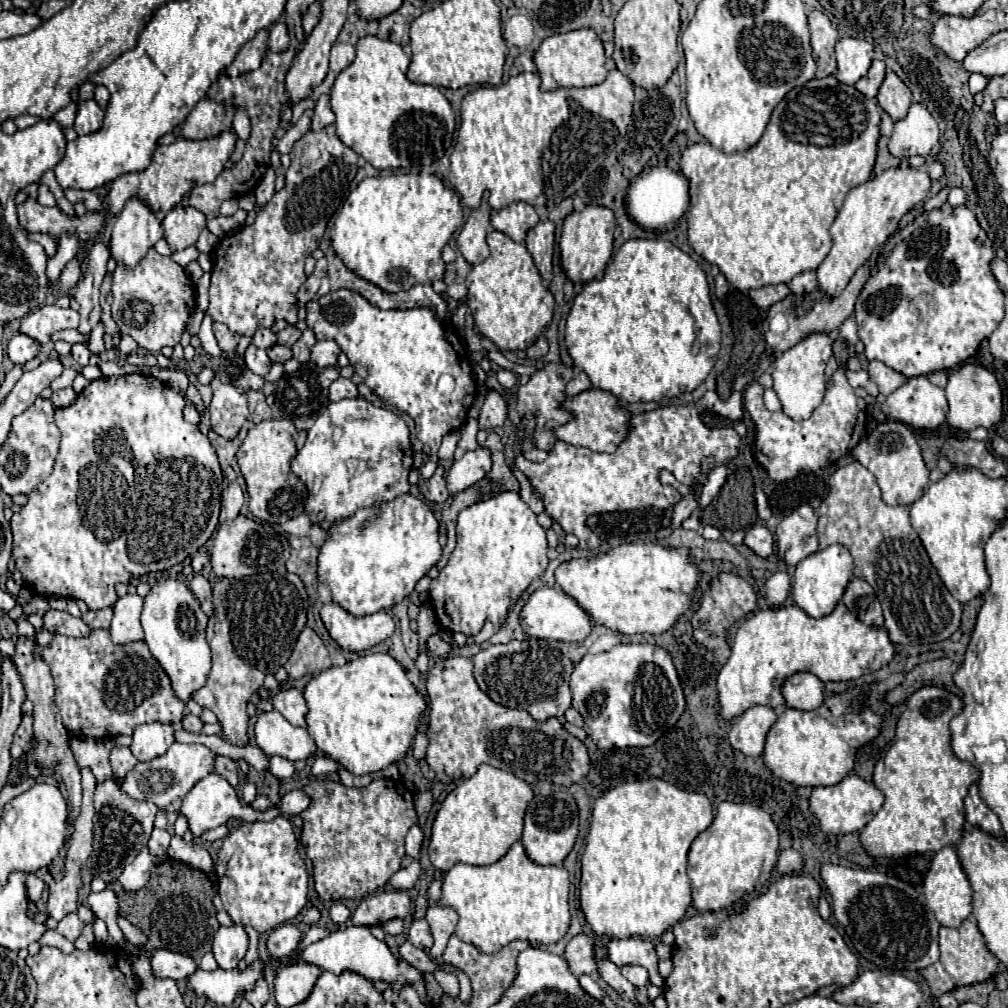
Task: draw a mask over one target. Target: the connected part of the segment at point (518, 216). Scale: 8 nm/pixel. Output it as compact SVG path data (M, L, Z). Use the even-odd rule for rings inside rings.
M514 202L502 210L492 212L492 216L490 216L492 228L504 232L514 242L524 242L528 228L536 226L538 220L540 218L538 218L536 210L526 202Z

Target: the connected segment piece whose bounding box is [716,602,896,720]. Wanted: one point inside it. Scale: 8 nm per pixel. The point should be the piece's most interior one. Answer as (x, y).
(772, 644)

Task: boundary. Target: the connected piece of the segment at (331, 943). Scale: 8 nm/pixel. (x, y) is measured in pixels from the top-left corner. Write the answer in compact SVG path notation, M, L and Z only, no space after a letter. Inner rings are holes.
M348 926L344 930L336 930L332 934L328 934L326 938L310 944L302 954L300 958L296 960L304 960L304 962L310 962L310 964L316 964L324 970L330 970L334 974L340 974L344 970L354 970L362 976L366 976L368 980L386 980L390 982L390 986L394 990L400 990L402 984L412 984L418 980L418 976L422 972L418 972L414 966L410 966L408 962L400 962L392 956L392 952L388 950L386 942L382 940L376 940L372 934L370 934L370 928L368 926Z

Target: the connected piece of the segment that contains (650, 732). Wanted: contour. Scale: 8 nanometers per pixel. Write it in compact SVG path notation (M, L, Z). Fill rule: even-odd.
M620 644L610 652L586 654L574 666L570 678L570 690L572 690L572 706L584 718L584 724L590 730L590 738L594 740L594 744L602 750L652 746L664 732L676 726L686 706L686 698L672 656L664 648L654 644Z

